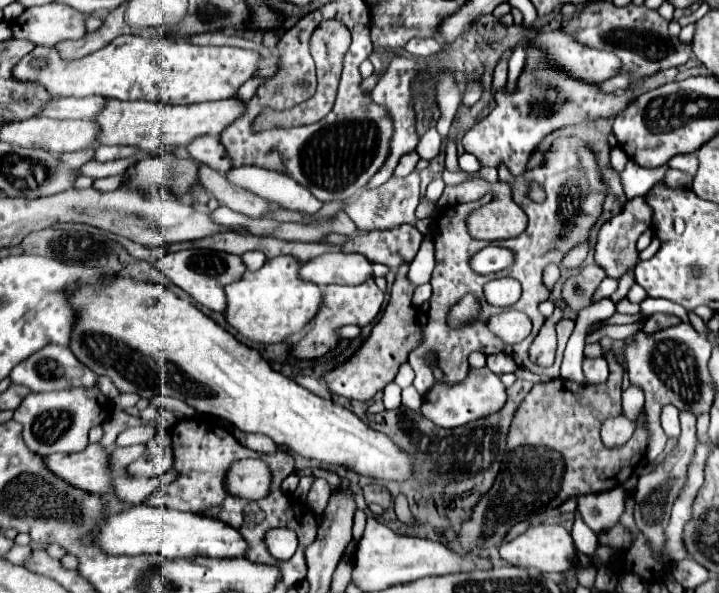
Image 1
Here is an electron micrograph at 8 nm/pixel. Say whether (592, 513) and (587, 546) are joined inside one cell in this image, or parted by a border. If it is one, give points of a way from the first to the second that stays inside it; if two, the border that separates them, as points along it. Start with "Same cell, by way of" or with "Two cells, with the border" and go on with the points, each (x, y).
Two cells, with the border (577, 511), (579, 511), (582, 514), (583, 520), (587, 523), (587, 526), (590, 526), (591, 530), (594, 530), (595, 534), (598, 535)

